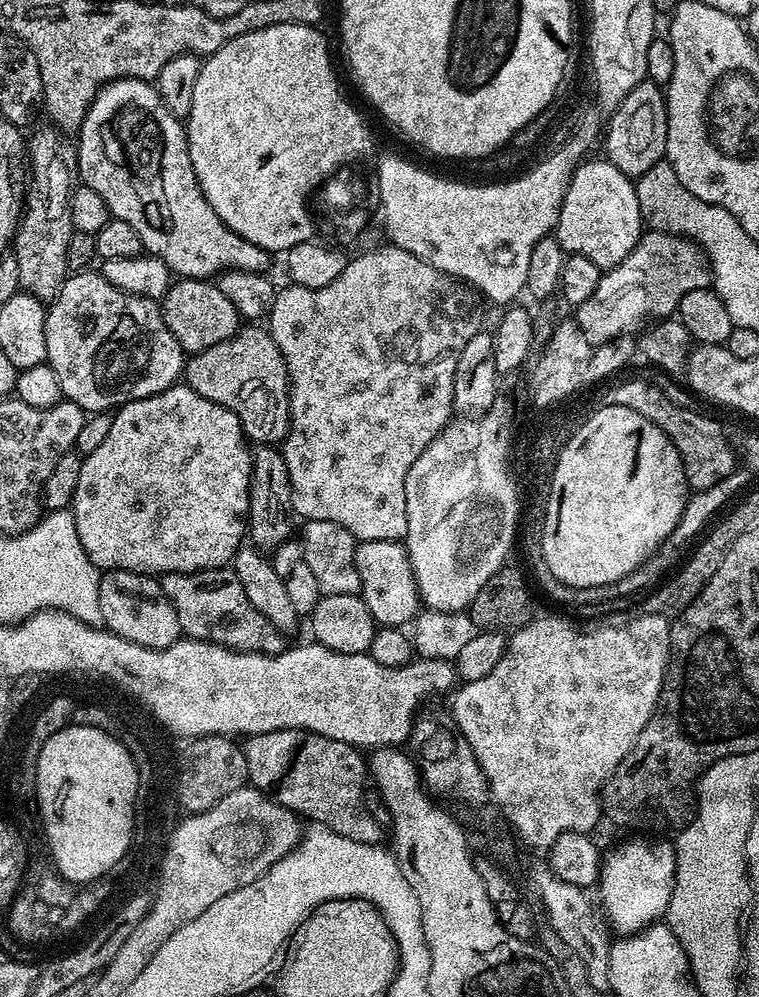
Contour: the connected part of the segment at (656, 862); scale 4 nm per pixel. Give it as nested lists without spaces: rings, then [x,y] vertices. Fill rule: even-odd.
[[[625,839],[625,844],[617,843],[603,853],[600,862],[600,904],[604,907],[604,916],[608,919],[607,927],[613,928],[616,934],[640,932],[650,924],[655,924],[667,913],[670,894],[672,893],[672,870],[674,863],[672,852],[667,847],[649,847],[649,844]]]

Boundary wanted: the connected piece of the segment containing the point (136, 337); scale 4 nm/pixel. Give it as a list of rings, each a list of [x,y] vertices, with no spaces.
[[[73,271],[46,311],[46,362],[58,374],[63,399],[77,404],[85,414],[116,410],[132,400],[150,398],[173,387],[184,375],[186,353],[170,334],[161,305],[115,288],[99,271]]]

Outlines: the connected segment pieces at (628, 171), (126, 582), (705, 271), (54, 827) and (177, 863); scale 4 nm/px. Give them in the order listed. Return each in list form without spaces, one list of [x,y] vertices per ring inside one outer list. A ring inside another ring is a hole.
[[[645,78],[641,84],[634,86],[634,90],[630,90],[630,94],[626,94],[626,98],[622,98],[615,112],[607,117],[603,144],[606,159],[618,166],[622,174],[633,178],[646,174],[646,170],[665,159],[668,150],[668,110],[661,85]]]
[[[121,568],[107,569],[98,586],[98,606],[102,606],[103,627],[138,646],[169,648],[181,639],[178,614],[155,575]]]
[[[645,231],[639,242],[618,262],[618,266],[607,269],[598,282],[598,290],[586,298],[575,309],[575,323],[588,343],[592,345],[608,344],[623,337],[632,324],[632,320],[640,320],[643,316],[656,316],[652,318],[668,318],[679,309],[680,299],[690,290],[706,288],[712,284],[712,270],[704,255],[691,240],[683,236],[671,236],[668,232]]]
[[[72,729],[60,733],[55,739],[47,739],[42,746],[37,755],[34,800],[40,807],[38,816],[48,821],[52,847],[55,848],[60,867],[68,876],[88,879],[89,876],[103,872],[124,851],[128,839],[129,804],[135,788],[135,776],[137,772],[133,772],[131,760],[128,760],[128,753],[122,742],[117,743],[116,739],[111,739],[110,734],[104,733],[102,729]]]
[[[251,786],[234,790],[205,812],[194,812],[184,819],[167,837],[171,847],[166,850],[168,859],[160,894],[150,900],[142,922],[130,930],[130,938],[122,942],[122,950],[108,963],[111,968],[118,968],[118,960],[126,958],[138,960],[138,967],[143,970],[170,934],[215,908],[218,898],[225,899],[226,894],[254,884],[263,872],[296,847],[302,832],[301,817]]]

